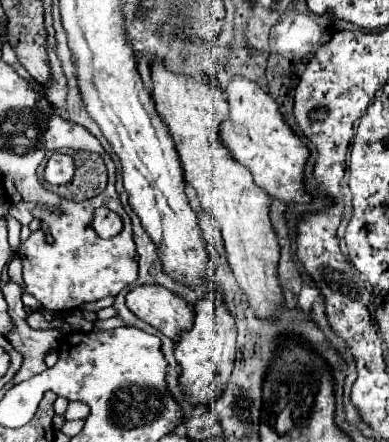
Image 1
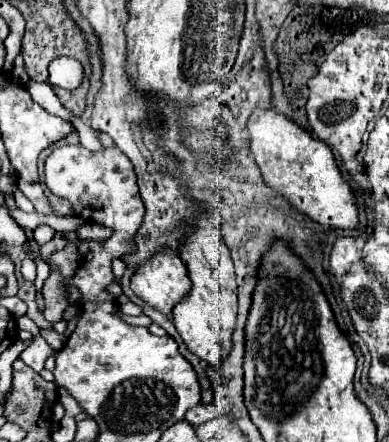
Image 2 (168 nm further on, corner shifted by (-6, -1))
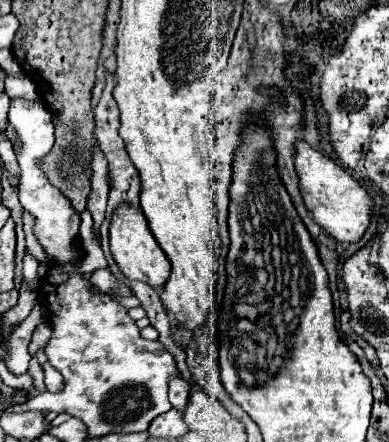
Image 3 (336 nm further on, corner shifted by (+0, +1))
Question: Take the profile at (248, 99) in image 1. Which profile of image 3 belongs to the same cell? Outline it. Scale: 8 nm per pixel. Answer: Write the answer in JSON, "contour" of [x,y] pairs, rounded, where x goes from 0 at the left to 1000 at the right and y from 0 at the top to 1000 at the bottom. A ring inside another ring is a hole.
{"contour":[[[787,317],[756,321],[756,376],[771,407],[771,434],[787,475],[802,484],[807,502],[823,507],[869,548],[920,543],[951,507],[956,452],[946,434],[864,367],[838,357],[823,339],[802,335]]]}

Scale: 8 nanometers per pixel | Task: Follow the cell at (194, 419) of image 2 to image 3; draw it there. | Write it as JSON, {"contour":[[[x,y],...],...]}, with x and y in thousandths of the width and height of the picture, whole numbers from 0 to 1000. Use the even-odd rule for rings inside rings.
{"contour":[[[445,851],[437,855],[437,910],[452,928],[473,932],[483,919],[483,896],[488,896],[488,869],[473,864],[463,851]]]}

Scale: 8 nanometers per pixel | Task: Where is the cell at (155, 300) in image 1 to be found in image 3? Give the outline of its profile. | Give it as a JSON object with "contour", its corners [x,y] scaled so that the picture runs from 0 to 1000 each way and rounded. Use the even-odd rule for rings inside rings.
{"contour":[[[314,462],[298,475],[298,489],[283,502],[283,566],[288,566],[288,579],[293,579],[298,597],[303,597],[303,606],[314,611],[314,620],[329,633],[360,633],[360,638],[380,643],[386,652],[406,656],[437,629],[442,597],[427,584],[411,552],[401,548],[396,529],[386,525],[380,502],[375,502],[375,493],[370,493],[370,484],[360,475],[344,475],[344,471],[324,466],[324,462]]]}

